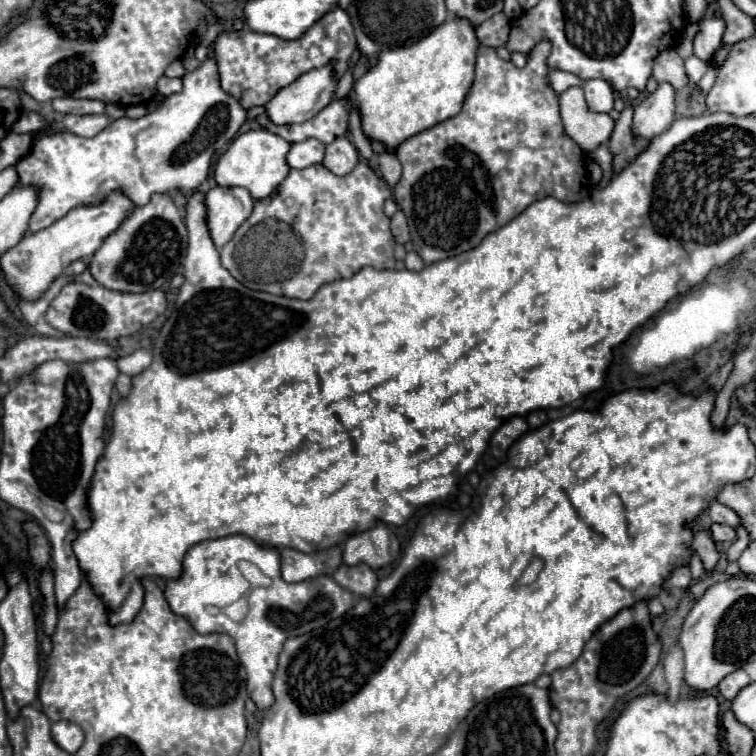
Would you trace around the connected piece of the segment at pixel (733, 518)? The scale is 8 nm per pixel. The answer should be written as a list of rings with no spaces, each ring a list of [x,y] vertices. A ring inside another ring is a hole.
[[[711,502],[707,514],[709,514],[709,518],[711,518],[713,522],[717,522],[717,524],[727,524],[727,526],[733,526],[733,528],[739,526],[739,516],[737,516],[733,510],[729,510],[727,506],[719,504],[719,502]]]

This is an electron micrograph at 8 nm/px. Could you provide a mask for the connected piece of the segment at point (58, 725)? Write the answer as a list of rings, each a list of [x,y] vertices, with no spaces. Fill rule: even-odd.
[[[65,720],[55,722],[51,726],[51,734],[53,734],[55,744],[59,748],[63,748],[65,752],[69,752],[69,754],[75,754],[79,750],[79,746],[83,744],[83,738],[85,738],[83,736],[83,730],[77,724],[65,722]]]

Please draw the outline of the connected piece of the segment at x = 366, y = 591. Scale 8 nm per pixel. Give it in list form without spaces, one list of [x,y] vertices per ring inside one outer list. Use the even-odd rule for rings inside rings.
[[[341,564],[341,568],[337,568],[333,578],[337,580],[337,584],[341,584],[343,588],[347,588],[357,596],[371,596],[377,586],[377,574],[367,564],[357,566]]]

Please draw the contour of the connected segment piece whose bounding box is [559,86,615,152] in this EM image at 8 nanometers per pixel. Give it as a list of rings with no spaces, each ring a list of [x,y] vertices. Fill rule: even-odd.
[[[571,86],[559,94],[559,106],[567,136],[573,138],[583,152],[591,152],[609,140],[615,122],[611,116],[595,114],[587,108],[581,86]]]

